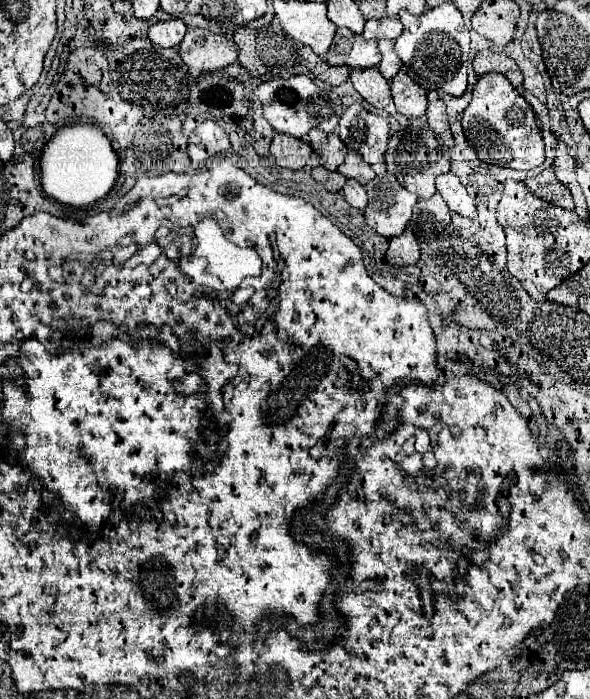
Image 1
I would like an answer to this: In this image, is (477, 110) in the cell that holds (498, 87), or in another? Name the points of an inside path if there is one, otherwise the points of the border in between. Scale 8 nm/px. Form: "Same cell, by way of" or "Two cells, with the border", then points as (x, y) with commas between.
Same cell, by way of (477, 109)

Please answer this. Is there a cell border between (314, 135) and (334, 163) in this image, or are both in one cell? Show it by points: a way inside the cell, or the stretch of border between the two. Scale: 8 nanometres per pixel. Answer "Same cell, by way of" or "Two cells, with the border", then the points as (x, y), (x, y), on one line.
Same cell, by way of (325, 150)

